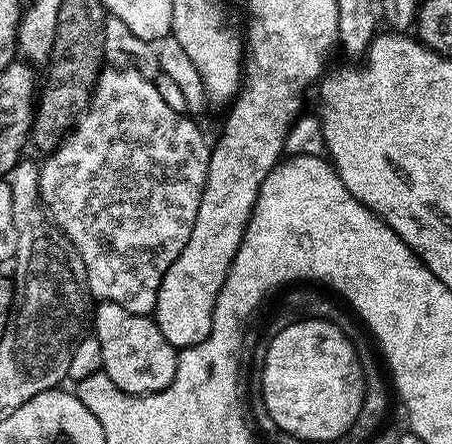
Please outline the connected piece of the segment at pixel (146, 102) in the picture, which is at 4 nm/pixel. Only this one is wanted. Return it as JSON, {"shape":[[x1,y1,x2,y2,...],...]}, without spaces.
{"shape":[[103,69,91,90,86,110,79,116,62,143,41,160,38,168,42,204,46,206,55,225,66,234,68,241,72,241,72,245,80,253,86,266,91,296,104,303,120,305,133,315,150,315,153,312,156,305,156,293,160,289,160,281,164,277,164,273,168,273,168,265,172,265,172,261,176,261,176,257,180,257,180,249,184,249,184,245,188,245,188,236,192,234,192,225,196,221,196,209,200,209,200,197,202,196,202,187,206,183,211,144,208,139,206,143,201,129,192,120,186,118,190,117,172,109,164,101,164,97,160,97,160,89,156,89,153,79,145,79,140,72,129,69]]}

